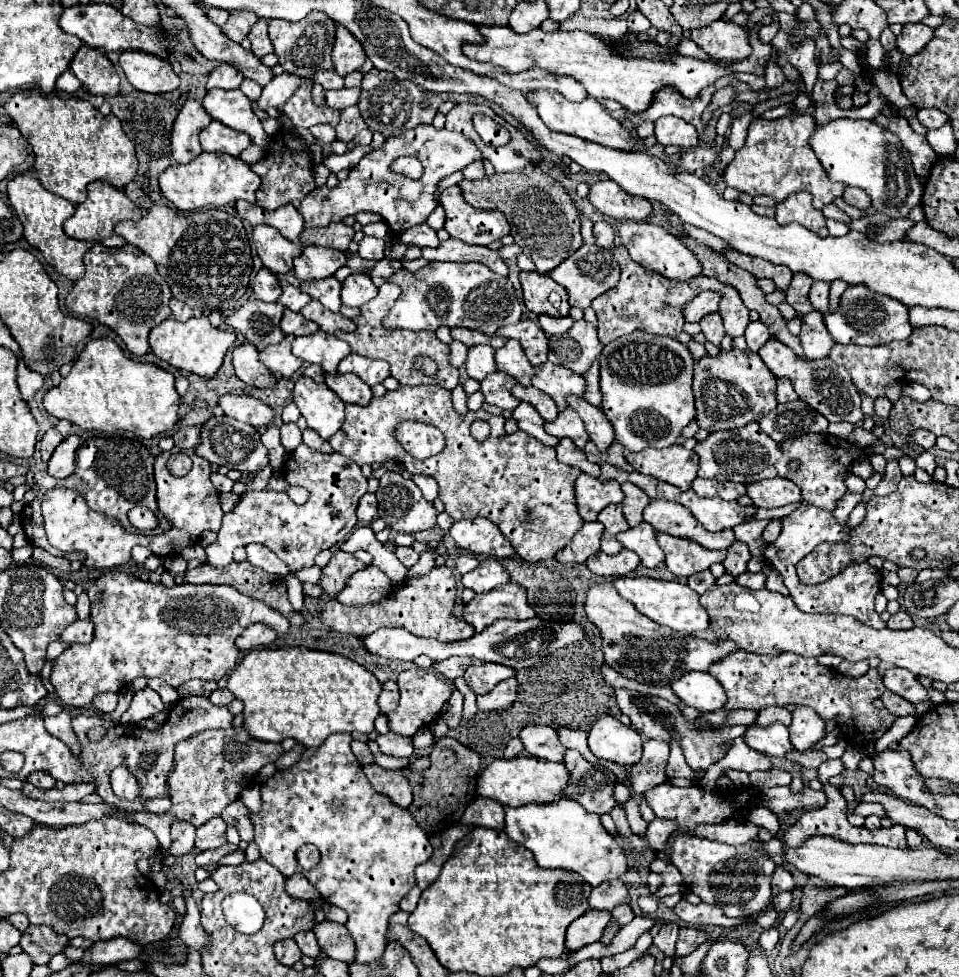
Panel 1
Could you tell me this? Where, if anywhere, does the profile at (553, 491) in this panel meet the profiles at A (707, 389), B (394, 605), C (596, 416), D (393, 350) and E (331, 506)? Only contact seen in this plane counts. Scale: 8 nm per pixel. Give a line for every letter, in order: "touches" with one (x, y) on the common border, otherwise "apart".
A: apart
B: apart
C: apart
D: touches (426, 385)
E: touches (347, 457)

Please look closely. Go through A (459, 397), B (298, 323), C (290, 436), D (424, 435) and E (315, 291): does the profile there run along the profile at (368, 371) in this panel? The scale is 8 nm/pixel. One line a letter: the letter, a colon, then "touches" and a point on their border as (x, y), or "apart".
A: apart
B: apart
C: apart
D: apart
E: apart

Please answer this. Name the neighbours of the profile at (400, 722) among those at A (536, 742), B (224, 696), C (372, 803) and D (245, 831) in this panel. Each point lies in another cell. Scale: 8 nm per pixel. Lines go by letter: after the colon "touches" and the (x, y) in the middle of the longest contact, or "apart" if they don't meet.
A: apart
B: apart
C: apart
D: apart

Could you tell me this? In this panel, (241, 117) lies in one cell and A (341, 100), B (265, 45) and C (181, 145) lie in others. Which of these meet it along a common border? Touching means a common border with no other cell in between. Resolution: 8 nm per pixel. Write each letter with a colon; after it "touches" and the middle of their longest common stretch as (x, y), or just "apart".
A: apart
B: apart
C: touches (206, 110)

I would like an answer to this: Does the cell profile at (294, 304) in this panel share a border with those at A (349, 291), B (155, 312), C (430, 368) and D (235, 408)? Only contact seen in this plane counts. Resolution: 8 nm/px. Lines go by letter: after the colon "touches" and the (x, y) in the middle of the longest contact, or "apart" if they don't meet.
A: apart
B: apart
C: apart
D: apart

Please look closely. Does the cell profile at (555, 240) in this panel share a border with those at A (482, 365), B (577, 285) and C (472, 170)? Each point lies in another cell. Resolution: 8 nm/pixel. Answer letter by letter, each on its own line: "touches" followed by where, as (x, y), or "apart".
A: apart
B: touches (564, 259)
C: touches (475, 180)

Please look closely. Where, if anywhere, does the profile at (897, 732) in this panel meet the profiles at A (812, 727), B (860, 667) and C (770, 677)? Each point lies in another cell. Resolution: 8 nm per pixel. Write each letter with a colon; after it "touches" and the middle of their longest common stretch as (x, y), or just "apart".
A: apart
B: apart
C: touches (886, 731)

